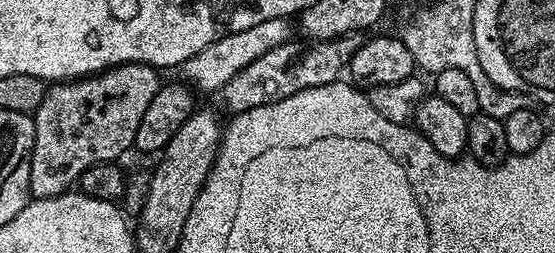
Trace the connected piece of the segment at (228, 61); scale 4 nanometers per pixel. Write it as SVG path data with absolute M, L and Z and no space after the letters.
M290 19L260 21L260 25L252 25L252 29L244 29L240 33L220 37L216 41L212 41L212 45L208 45L208 49L200 49L200 53L196 53L196 57L182 63L180 74L183 77L181 76L181 78L195 92L217 93L221 87L228 85L228 81L232 81L232 77L236 77L236 73L240 73L240 69L252 65L252 61L256 61L258 57L264 57L264 53L269 53L272 49L291 42L290 25L292 25Z

